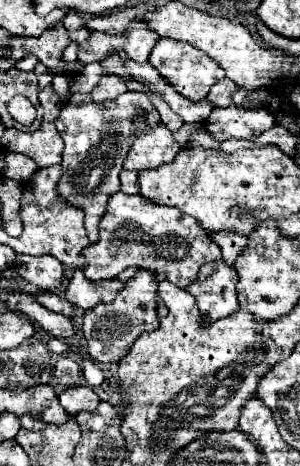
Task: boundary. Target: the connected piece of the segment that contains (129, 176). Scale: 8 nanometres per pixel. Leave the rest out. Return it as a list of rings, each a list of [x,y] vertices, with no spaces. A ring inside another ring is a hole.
[[[123,169],[123,171],[119,173],[119,179],[121,179],[121,191],[123,191],[123,193],[129,193],[129,195],[139,193],[139,189],[137,189],[137,173]]]

